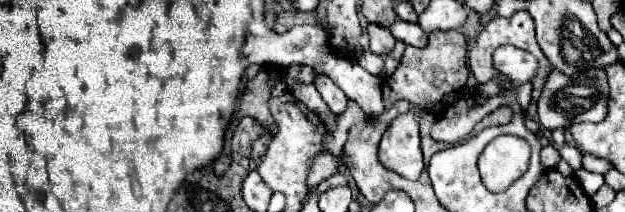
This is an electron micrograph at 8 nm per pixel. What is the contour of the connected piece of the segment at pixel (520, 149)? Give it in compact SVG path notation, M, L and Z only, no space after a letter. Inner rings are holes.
M498 136L478 160L484 186L492 192L508 188L528 170L528 158L530 148L526 140L518 136Z

